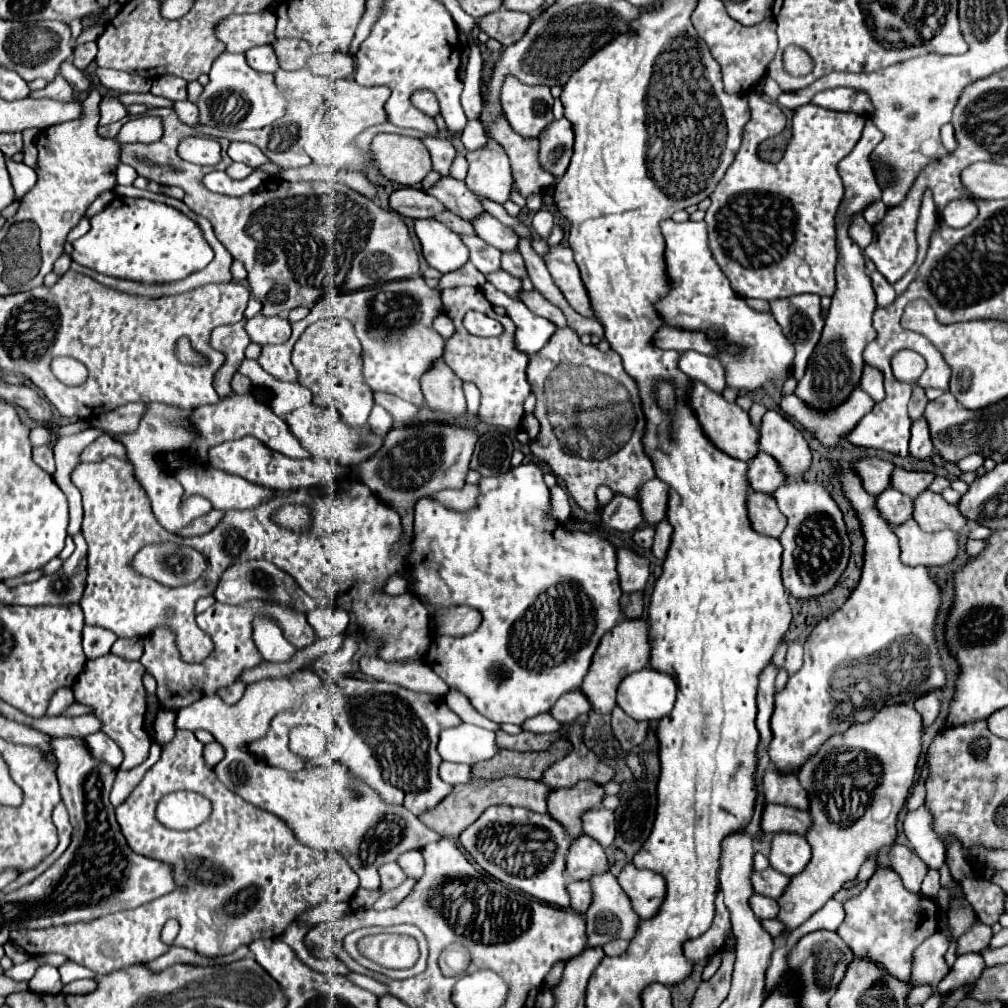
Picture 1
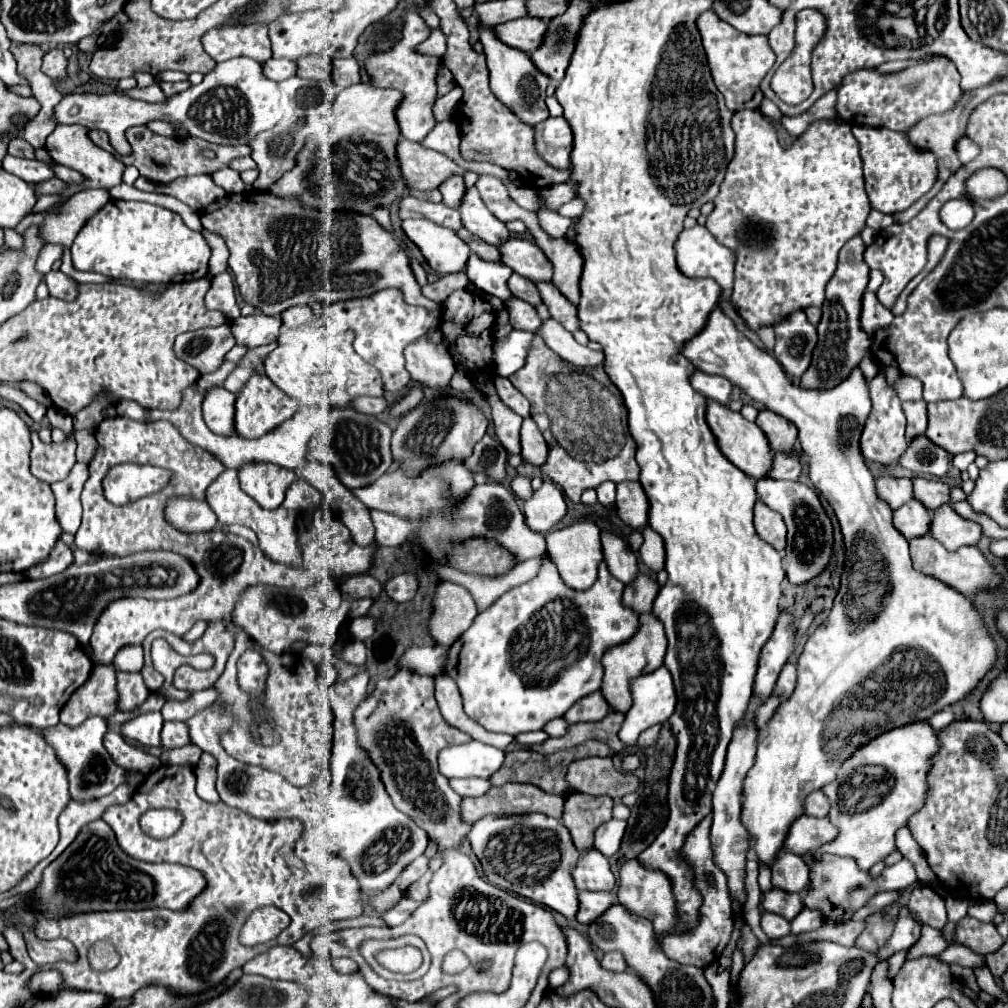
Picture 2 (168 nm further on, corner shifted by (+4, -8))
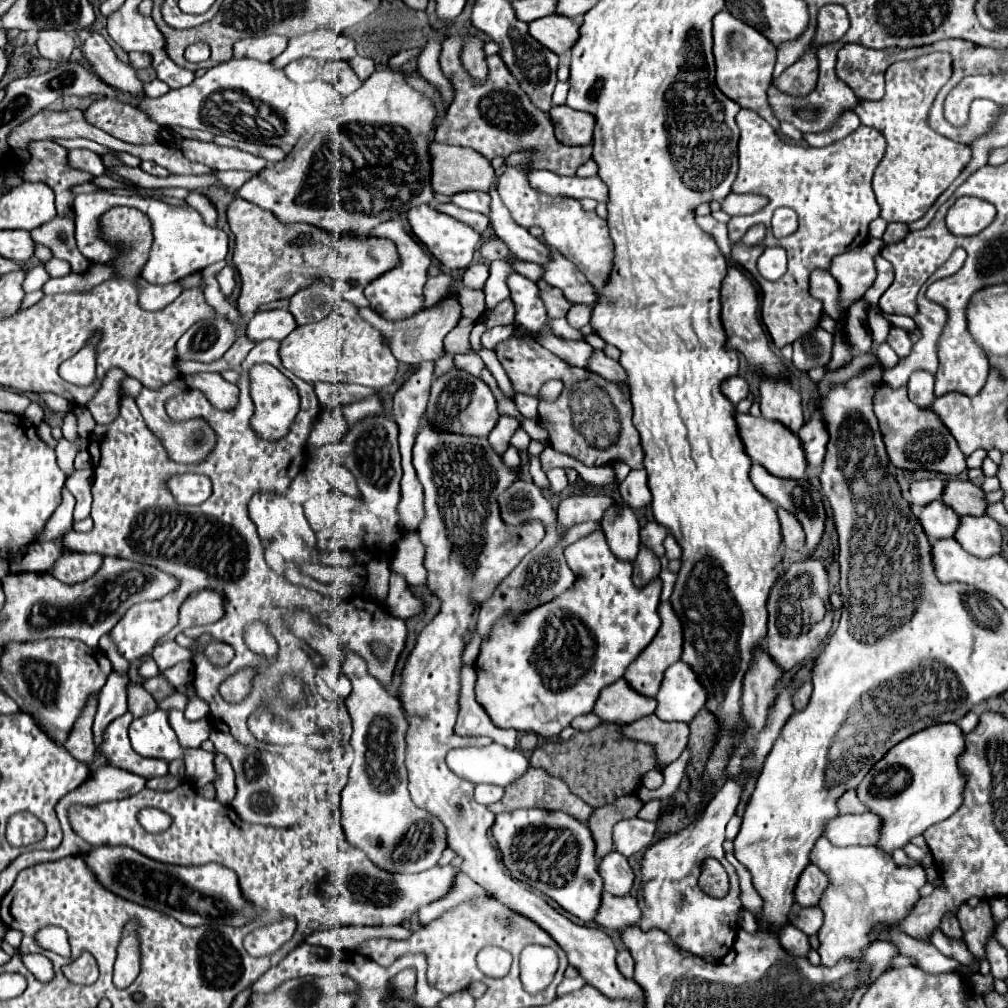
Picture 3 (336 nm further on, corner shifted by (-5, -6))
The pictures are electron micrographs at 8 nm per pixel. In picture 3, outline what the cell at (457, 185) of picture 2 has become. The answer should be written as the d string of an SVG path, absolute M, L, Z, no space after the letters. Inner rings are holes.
M465 191L465 193L453 195L451 201L457 207L461 207L461 209L477 211L477 213L483 213L483 215L489 213L489 205L491 205L491 197L489 195L483 195L481 191Z

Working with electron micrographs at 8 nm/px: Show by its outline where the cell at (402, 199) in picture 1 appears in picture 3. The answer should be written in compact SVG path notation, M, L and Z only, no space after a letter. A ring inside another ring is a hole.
M447 203L447 205L435 205L435 209L439 209L441 213L445 215L451 215L459 221L463 221L465 225L473 227L477 233L483 233L487 227L489 227L489 217L487 215L481 215L481 213L471 213L471 211L465 211L465 209L459 209L455 207L453 203Z

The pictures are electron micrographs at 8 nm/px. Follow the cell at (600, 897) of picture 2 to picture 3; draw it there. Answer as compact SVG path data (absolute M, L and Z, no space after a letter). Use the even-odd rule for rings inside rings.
M603 893L601 909L595 917L597 925L601 925L603 929L611 929L611 931L623 931L627 927L637 925L639 919L641 919L641 909L635 897L627 895L623 899L615 899L613 895Z

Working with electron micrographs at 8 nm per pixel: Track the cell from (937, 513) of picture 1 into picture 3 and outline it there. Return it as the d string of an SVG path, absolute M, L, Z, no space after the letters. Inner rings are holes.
M963 517L959 531L955 533L959 545L975 557L987 559L1001 553L1001 527L995 519L983 517Z

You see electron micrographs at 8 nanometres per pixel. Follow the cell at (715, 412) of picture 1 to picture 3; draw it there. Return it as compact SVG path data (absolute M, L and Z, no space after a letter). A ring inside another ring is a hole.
M749 413L737 415L737 427L739 427L739 435L745 443L745 451L751 457L751 461L763 465L769 473L777 477L807 479L807 459L803 451L803 441L791 429L787 429L779 421L767 421L763 417L753 417Z

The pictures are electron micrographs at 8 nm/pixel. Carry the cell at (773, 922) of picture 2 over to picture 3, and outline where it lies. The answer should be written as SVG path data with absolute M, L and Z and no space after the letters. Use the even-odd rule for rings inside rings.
M787 925L787 927L781 929L779 943L781 943L781 947L783 947L787 953L791 953L791 955L795 955L795 957L805 957L805 959L807 959L807 953L809 953L809 949L811 949L807 935L803 935L797 927L791 927L791 925Z

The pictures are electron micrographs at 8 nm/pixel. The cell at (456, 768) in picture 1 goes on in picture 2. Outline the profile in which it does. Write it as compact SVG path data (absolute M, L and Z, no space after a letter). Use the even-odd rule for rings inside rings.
M466 777L466 779L450 779L450 787L462 797L478 797L490 789L490 781Z

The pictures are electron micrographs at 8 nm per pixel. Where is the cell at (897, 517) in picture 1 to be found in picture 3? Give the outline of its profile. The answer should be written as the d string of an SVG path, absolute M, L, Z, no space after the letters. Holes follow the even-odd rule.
M935 501L935 503L929 503L929 507L923 509L919 521L921 521L921 525L923 525L923 529L927 531L929 537L947 539L947 537L955 535L961 519L943 501Z

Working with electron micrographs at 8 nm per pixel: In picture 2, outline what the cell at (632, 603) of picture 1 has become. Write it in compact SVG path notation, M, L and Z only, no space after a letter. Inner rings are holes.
M640 573L638 579L634 581L634 585L626 585L624 595L622 595L622 605L630 607L638 615L650 613L658 589L660 587L658 587L656 581L652 581L650 577L646 577L646 575Z

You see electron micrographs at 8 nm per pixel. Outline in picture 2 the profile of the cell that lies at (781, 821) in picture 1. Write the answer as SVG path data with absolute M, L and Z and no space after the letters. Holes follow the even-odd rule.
M802 815L790 825L788 835L784 839L784 849L796 855L814 853L818 851L818 847L832 841L836 835L838 831L834 829L834 825L830 825L828 819L816 819L816 817Z

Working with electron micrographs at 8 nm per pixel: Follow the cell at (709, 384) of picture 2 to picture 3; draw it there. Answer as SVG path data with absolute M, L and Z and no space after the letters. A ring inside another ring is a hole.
M735 375L735 377L729 377L729 379L721 385L721 389L723 389L725 397L731 399L735 405L737 405L741 399L745 399L747 393L749 393L747 381L745 381L743 377L737 377L737 375Z

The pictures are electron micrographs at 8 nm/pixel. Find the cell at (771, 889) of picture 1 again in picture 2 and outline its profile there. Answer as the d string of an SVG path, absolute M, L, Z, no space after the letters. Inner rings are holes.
M772 887L762 895L762 909L782 915L784 919L794 919L802 909L802 897L798 893L786 893L782 889Z

